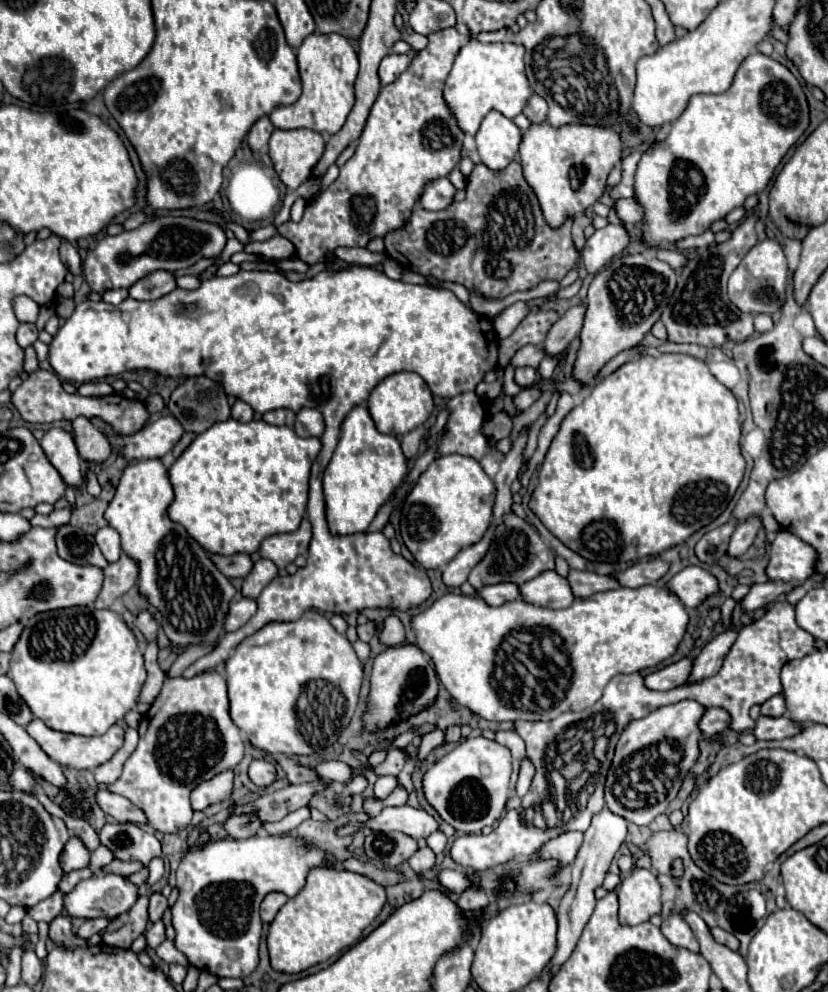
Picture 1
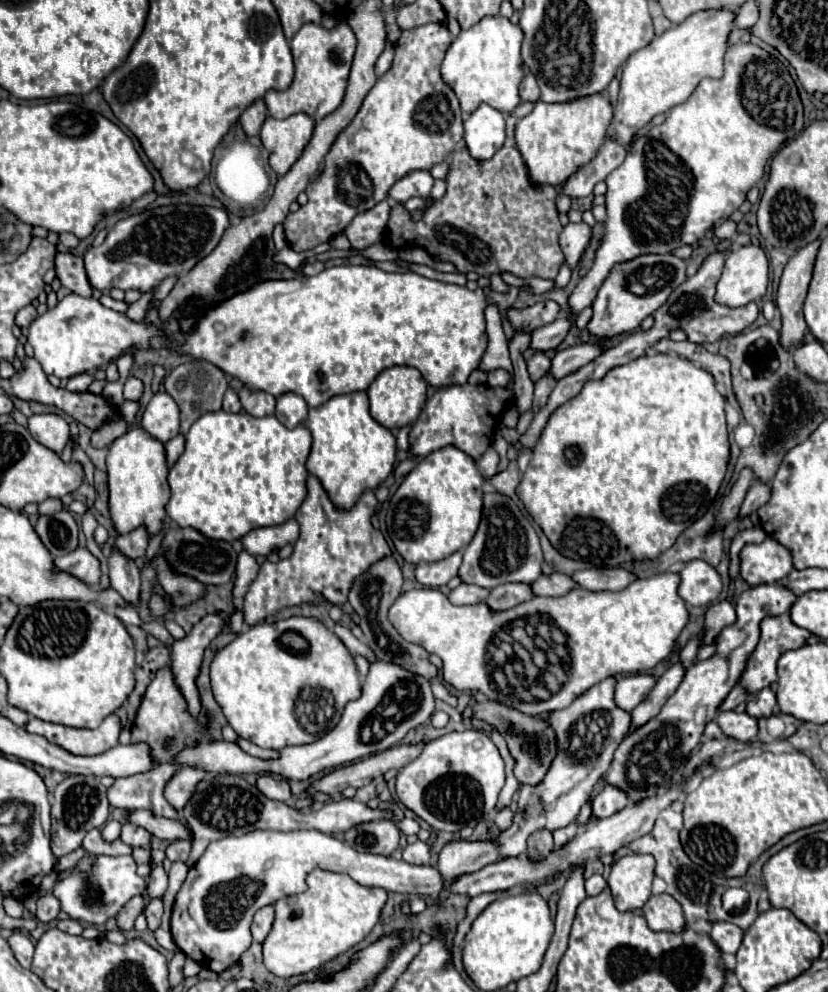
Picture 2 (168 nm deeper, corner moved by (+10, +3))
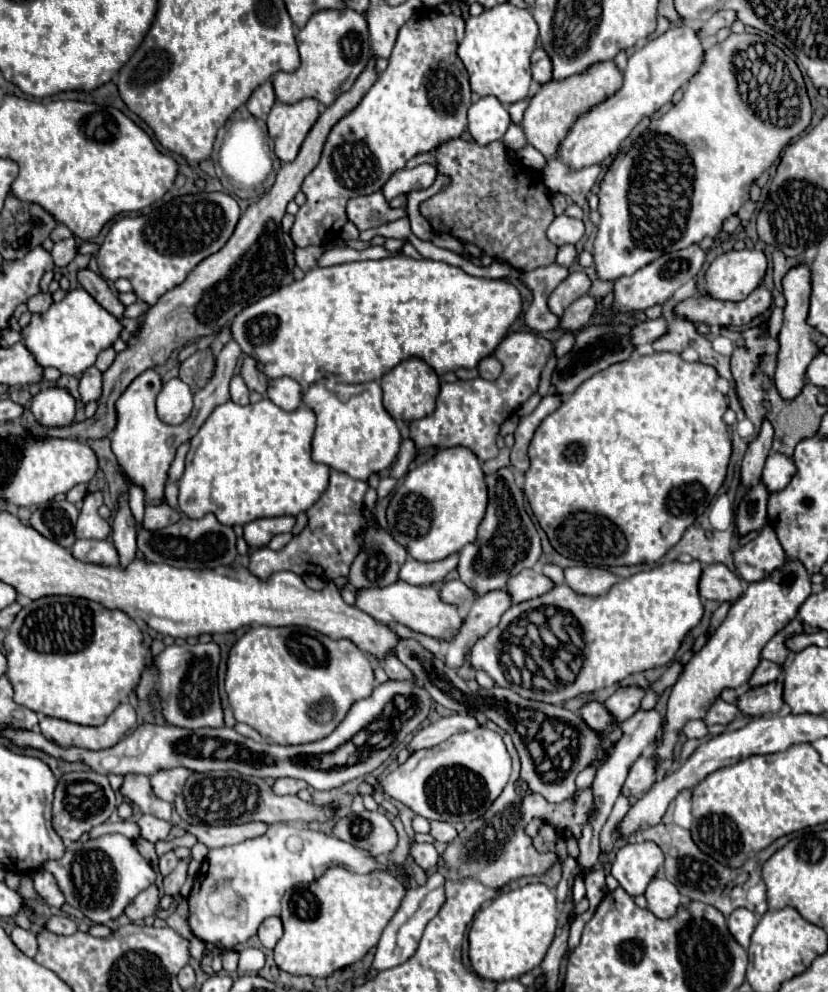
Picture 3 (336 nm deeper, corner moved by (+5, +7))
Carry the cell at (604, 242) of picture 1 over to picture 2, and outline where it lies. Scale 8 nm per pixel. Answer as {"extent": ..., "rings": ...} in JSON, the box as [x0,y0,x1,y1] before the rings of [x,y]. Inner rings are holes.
{"extent":[558,223,592,269],"rings":[[[568,223],[558,237],[558,243],[562,247],[562,253],[566,257],[566,263],[574,269],[576,263],[580,261],[588,241],[590,241],[592,229],[586,223]]]}

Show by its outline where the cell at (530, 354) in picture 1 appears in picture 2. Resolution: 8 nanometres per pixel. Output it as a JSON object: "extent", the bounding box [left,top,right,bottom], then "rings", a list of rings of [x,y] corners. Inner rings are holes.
{"extent":[530,315,572,351],"rings":[[[562,315],[556,321],[534,329],[532,331],[532,343],[530,343],[530,347],[534,351],[550,351],[550,349],[556,349],[564,341],[564,337],[568,335],[570,327],[572,327],[570,317]]]}

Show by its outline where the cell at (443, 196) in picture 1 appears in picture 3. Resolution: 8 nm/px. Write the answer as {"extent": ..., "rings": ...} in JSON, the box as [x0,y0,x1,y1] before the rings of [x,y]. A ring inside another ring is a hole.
{"extent":[383,165,437,201],"rings":[[[417,165],[413,169],[395,171],[395,175],[391,175],[391,179],[385,183],[383,195],[387,197],[387,201],[391,201],[393,197],[397,197],[401,193],[411,193],[411,191],[427,189],[427,187],[433,185],[435,173],[437,171],[431,165]]]}

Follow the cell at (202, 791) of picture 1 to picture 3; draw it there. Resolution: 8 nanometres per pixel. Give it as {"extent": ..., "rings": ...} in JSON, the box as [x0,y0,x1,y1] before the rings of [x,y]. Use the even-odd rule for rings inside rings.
{"extent":[151,767,191,803],"rings":[[[175,767],[175,769],[159,771],[159,773],[151,775],[153,793],[159,799],[165,799],[165,801],[173,803],[175,797],[179,795],[179,791],[183,791],[183,785],[189,779],[189,775],[191,775],[191,771],[187,771],[185,767]]]}

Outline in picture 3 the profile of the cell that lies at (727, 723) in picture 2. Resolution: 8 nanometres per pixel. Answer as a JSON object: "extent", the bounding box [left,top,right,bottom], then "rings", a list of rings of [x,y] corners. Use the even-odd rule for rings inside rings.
{"extent":[705,699,741,725],"rings":[[[717,699],[717,701],[711,705],[711,709],[707,711],[705,723],[707,723],[707,725],[715,725],[715,723],[727,725],[727,723],[731,723],[739,713],[741,713],[741,711],[739,711],[737,705],[731,705],[731,703],[725,703],[723,699]]]}

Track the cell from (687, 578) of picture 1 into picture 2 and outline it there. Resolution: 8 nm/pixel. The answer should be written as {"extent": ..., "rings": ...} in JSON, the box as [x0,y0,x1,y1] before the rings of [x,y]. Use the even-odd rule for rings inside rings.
{"extent":[678,561,722,605],"rings":[[[690,561],[680,571],[682,583],[678,587],[680,597],[688,605],[710,605],[722,591],[722,579],[718,571],[706,561]]]}

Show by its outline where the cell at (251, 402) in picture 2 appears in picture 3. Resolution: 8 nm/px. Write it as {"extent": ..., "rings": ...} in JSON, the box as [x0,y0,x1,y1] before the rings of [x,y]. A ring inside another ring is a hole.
{"extent":[241,357,267,395],"rings":[[[251,357],[243,359],[243,369],[241,369],[241,377],[245,379],[245,385],[249,387],[249,391],[257,391],[261,395],[267,395],[267,377],[257,369],[257,363]]]}

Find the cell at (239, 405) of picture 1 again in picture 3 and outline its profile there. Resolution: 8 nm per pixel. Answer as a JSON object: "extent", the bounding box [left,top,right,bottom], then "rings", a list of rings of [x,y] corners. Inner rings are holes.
{"extent":[229,375,249,405],"rings":[[[233,375],[229,393],[231,393],[231,401],[235,401],[237,405],[247,405],[247,403],[249,403],[249,389],[247,389],[247,385],[243,383],[241,375]]]}

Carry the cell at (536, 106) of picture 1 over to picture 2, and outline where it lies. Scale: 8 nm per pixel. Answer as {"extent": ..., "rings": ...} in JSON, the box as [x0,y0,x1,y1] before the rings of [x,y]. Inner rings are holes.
{"extent":[520,73,540,101],"rings":[[[528,73],[528,75],[522,79],[520,97],[522,97],[522,101],[538,101],[540,89],[538,89],[538,83],[536,83],[536,79],[534,79],[532,73]]]}

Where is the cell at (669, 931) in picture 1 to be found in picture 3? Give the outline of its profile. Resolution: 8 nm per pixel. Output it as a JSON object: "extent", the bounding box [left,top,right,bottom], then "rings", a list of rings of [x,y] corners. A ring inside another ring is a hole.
{"extent":[645,877,681,919],"rings":[[[655,877],[649,883],[645,897],[647,897],[647,909],[659,919],[673,917],[681,905],[681,895],[677,887],[661,877]]]}

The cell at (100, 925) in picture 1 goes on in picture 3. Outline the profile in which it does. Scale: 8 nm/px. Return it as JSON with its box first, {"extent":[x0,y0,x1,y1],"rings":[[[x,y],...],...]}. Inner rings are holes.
{"extent":[45,915,77,935],"rings":[[[57,915],[57,917],[51,917],[47,923],[45,923],[45,927],[49,929],[49,931],[53,931],[53,933],[57,933],[57,935],[73,935],[73,933],[77,933],[77,921],[73,921],[73,919],[69,919],[69,917],[65,917],[65,915]]]}

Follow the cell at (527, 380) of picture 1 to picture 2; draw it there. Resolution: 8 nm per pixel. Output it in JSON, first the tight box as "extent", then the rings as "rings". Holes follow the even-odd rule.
{"extent":[488,369,510,387],"rings":[[[494,369],[488,373],[488,385],[490,387],[506,387],[510,381],[510,373],[506,369]]]}

